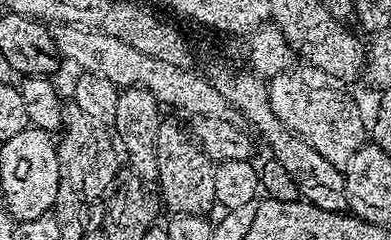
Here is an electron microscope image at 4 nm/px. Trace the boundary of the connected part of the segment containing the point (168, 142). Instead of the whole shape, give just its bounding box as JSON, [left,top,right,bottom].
[155,119,217,217]

